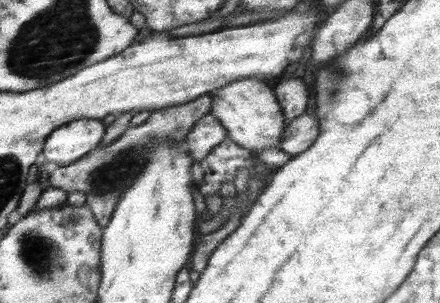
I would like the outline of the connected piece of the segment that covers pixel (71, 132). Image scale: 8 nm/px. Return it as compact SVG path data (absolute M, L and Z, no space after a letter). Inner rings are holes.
M79 118L70 121L69 124L62 125L61 128L51 132L46 140L46 147L43 148L42 162L53 162L61 166L73 164L74 161L81 160L83 155L89 155L97 145L102 145L106 135L105 127L99 118Z

